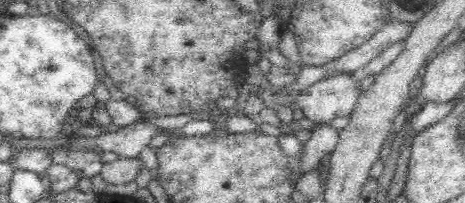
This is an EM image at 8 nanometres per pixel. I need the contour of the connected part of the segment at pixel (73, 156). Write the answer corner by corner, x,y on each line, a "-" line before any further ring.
56,150
52,154
52,161
63,164
78,174
79,178
93,177
98,175
103,167
101,154
94,151
80,150

